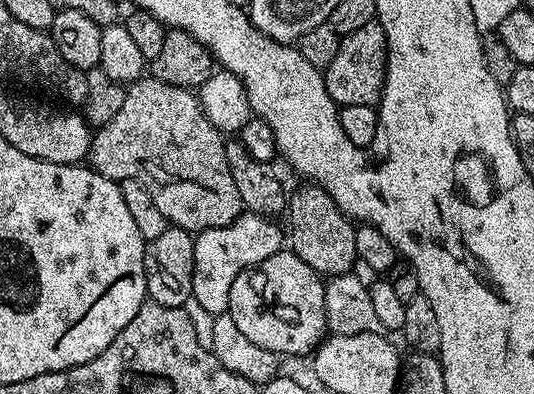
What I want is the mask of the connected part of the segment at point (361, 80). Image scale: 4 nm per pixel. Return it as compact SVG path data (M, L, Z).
M373 20L340 40L333 63L329 63L323 73L325 87L336 105L375 105L378 102L387 77L387 36L388 30L378 20Z

